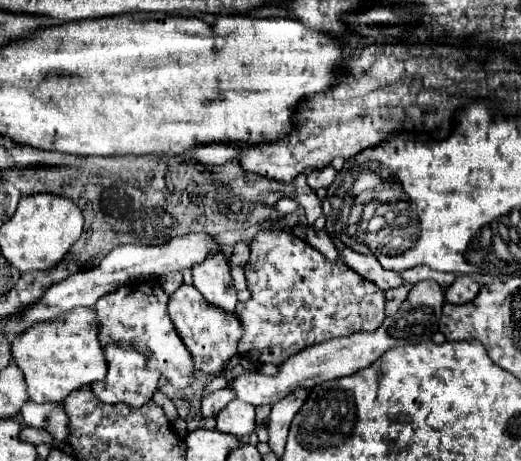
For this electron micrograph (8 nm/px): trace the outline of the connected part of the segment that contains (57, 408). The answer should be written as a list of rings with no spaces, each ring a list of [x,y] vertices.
[[[28,400],[28,404],[24,404],[20,408],[20,414],[22,414],[26,426],[46,428],[48,434],[54,438],[54,442],[68,444],[70,420],[66,416],[66,410],[62,408],[62,402],[58,402],[58,404],[34,404]]]

